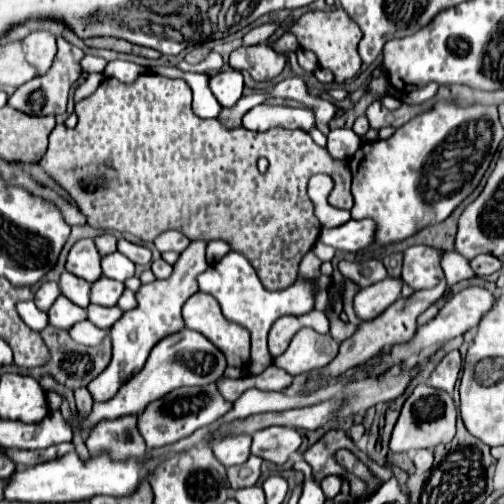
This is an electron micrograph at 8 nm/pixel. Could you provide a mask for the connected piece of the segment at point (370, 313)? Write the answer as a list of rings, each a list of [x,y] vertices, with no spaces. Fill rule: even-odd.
[[[384,278],[372,286],[362,288],[354,298],[354,308],[360,320],[372,320],[382,314],[392,302],[400,298],[404,280],[402,278]]]

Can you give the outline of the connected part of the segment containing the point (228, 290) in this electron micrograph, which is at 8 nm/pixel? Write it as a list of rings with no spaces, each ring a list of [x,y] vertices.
[[[228,252],[220,262],[208,266],[198,276],[198,284],[200,284],[202,292],[208,292],[218,300],[226,320],[240,324],[242,328],[246,328],[250,332],[250,336],[252,336],[252,356],[250,356],[248,370],[252,374],[260,374],[260,372],[264,372],[266,366],[272,364],[272,358],[270,358],[270,352],[268,352],[268,342],[266,342],[272,324],[280,316],[304,314],[304,312],[310,312],[314,308],[314,296],[310,296],[310,292],[316,292],[314,284],[310,284],[308,280],[296,280],[294,286],[290,286],[290,288],[270,292],[262,286],[258,274],[250,266],[250,262],[238,252]]]

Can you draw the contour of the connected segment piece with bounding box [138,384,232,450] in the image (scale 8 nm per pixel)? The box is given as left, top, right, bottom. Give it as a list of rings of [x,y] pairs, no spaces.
[[[206,384],[206,386],[190,386],[190,388],[176,388],[168,392],[164,398],[154,400],[152,404],[146,406],[142,414],[138,414],[138,428],[142,432],[142,438],[146,440],[148,450],[160,448],[166,444],[174,444],[186,436],[190,436],[194,430],[210,426],[218,418],[222,418],[232,404],[222,398],[218,392],[216,384]]]

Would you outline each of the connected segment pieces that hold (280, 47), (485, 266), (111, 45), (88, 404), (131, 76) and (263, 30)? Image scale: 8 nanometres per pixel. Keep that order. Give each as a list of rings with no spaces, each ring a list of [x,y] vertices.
[[[289,32],[284,33],[272,43],[272,48],[278,53],[295,52],[299,47],[296,37]]]
[[[480,254],[480,256],[474,256],[470,260],[470,268],[474,270],[476,276],[490,276],[492,272],[496,272],[496,270],[502,268],[502,262],[496,256]]]
[[[88,38],[86,46],[90,48],[108,48],[116,52],[134,52],[134,44],[120,38]]]
[[[86,386],[74,390],[74,400],[76,400],[76,408],[78,408],[80,412],[88,412],[88,410],[92,408],[92,402],[94,402],[94,400],[92,400],[92,394],[88,392]]]
[[[117,59],[107,63],[103,75],[105,78],[115,77],[121,82],[130,82],[130,80],[136,80],[142,72],[146,72],[146,68],[127,60]]]
[[[262,24],[262,26],[256,26],[252,28],[248,34],[244,34],[242,38],[242,44],[244,46],[252,46],[252,44],[260,44],[260,42],[268,42],[270,36],[278,30],[278,24]]]

